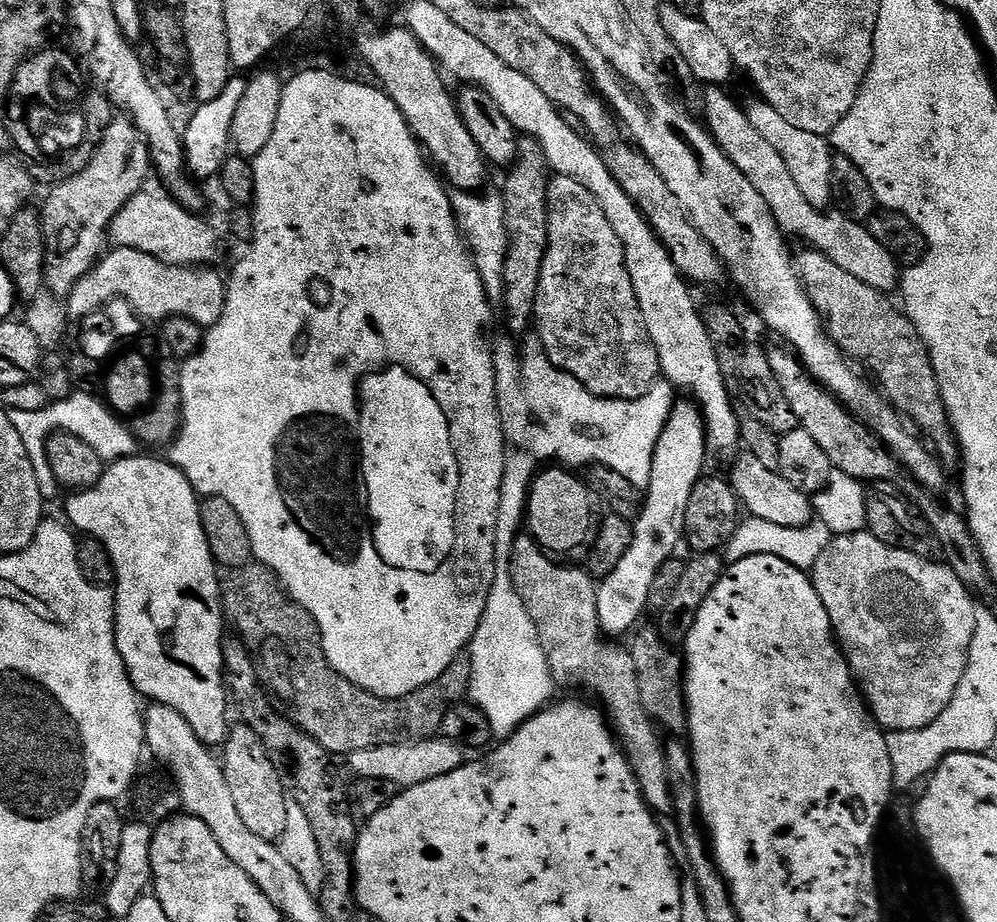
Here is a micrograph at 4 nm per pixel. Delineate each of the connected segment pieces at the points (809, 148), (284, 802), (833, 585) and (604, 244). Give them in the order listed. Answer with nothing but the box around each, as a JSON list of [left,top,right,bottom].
[[746,98,834,210],[222,726,290,842],[810,530,978,732],[534,175,661,400]]

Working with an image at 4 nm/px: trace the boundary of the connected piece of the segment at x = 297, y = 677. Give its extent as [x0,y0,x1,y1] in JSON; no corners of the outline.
[222,562,472,754]

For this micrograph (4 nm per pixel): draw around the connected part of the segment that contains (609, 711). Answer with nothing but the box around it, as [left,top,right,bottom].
[510,534,675,816]

